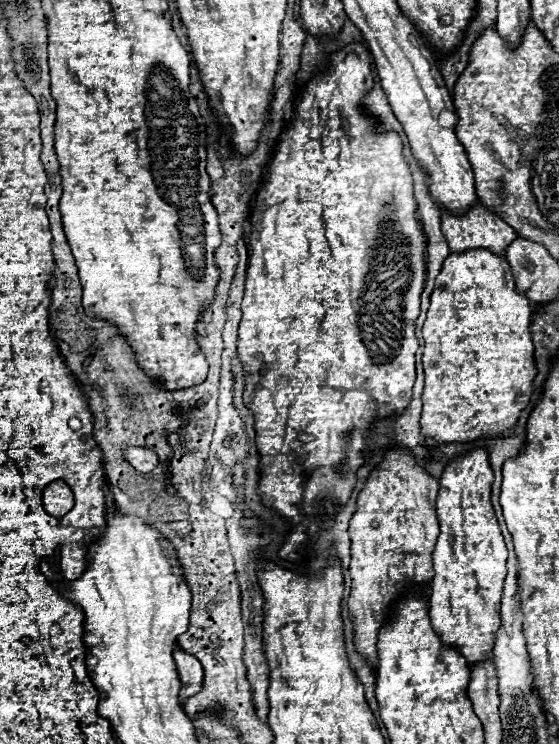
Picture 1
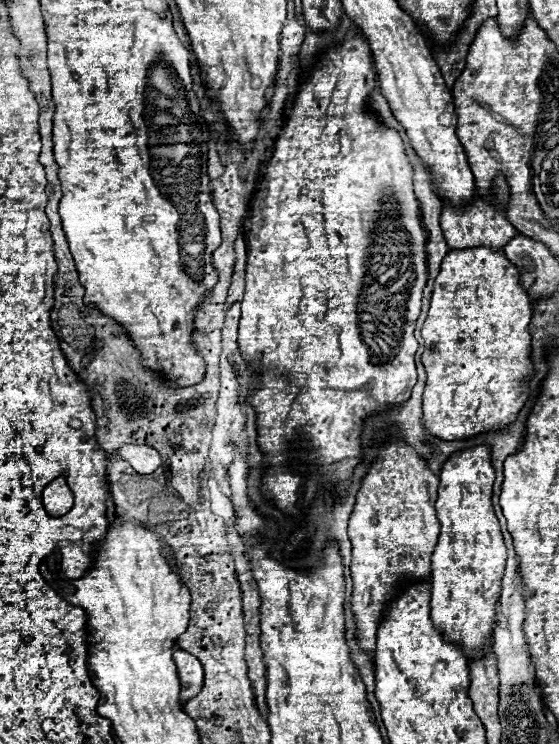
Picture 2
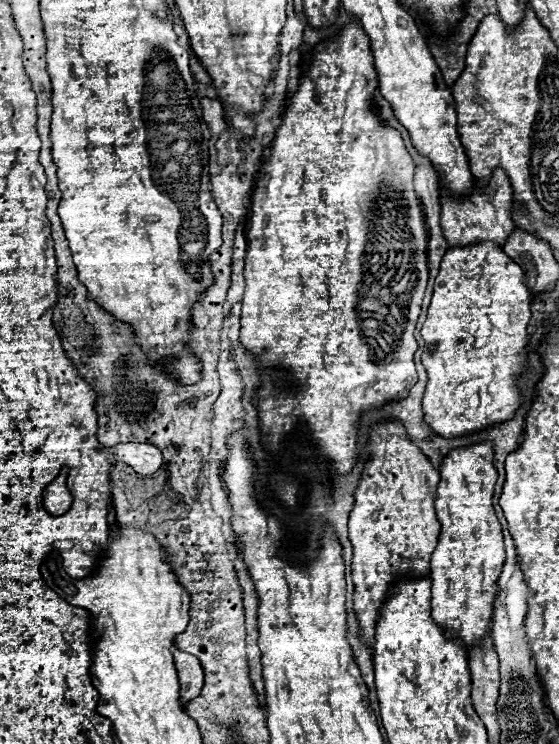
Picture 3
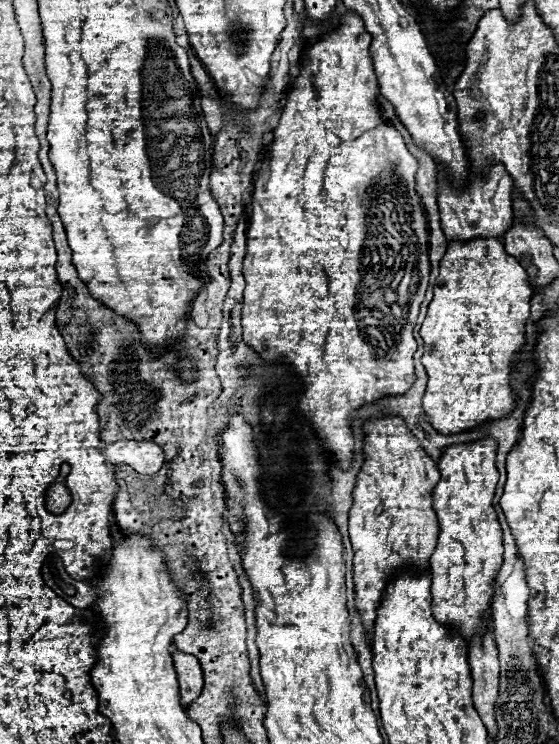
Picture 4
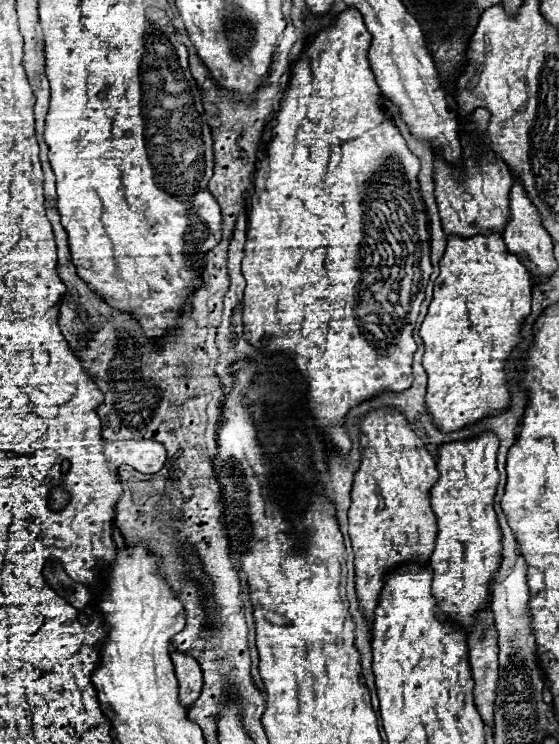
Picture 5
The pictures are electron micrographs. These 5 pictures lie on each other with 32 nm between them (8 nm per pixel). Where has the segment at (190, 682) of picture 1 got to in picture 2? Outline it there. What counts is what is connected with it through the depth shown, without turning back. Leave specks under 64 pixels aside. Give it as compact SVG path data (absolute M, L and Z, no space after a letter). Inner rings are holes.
M184 650L174 652L174 662L178 666L178 676L180 676L180 684L182 684L180 700L186 702L188 698L194 698L202 690L202 680L204 680L202 664L198 662L198 658L194 658L192 654L188 654Z

